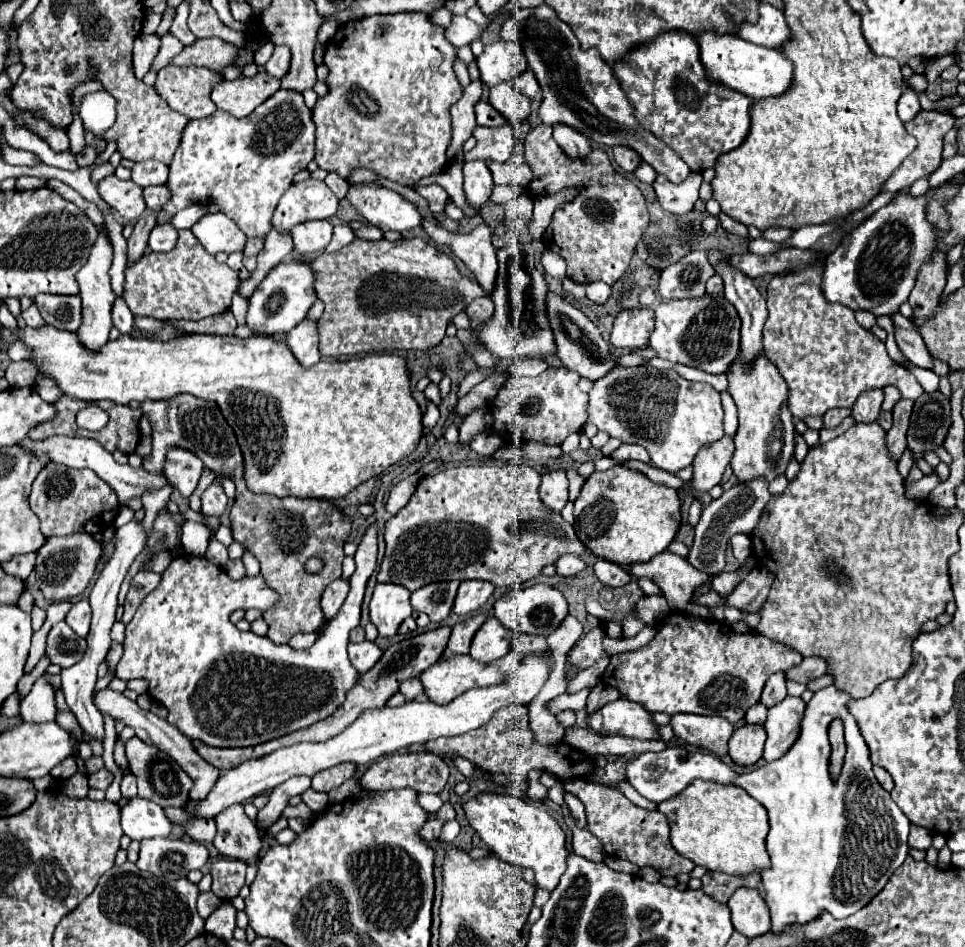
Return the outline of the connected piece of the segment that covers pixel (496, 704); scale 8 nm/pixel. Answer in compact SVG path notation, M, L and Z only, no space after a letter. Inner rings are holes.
M547 647L547 649L533 651L527 657L523 657L519 661L519 665L505 675L503 683L493 685L493 687L467 691L461 697L453 699L449 705L435 705L431 701L425 701L425 703L411 701L401 707L367 709L347 729L343 729L339 735L331 737L329 741L299 743L293 747L283 747L283 749L277 749L265 757L245 761L243 765L239 765L235 769L223 771L217 785L213 787L213 791L189 811L189 819L191 821L215 819L227 805L245 803L265 791L271 791L273 787L281 785L283 781L287 781L289 777L295 777L295 775L313 777L317 771L329 769L329 767L345 763L345 761L351 761L357 765L373 763L375 759L395 753L397 749L409 747L413 743L427 743L427 741L441 737L441 735L453 737L453 735L461 735L471 729L477 729L477 727L485 725L493 717L493 713L501 707L507 707L513 703L529 705L539 695L543 685L547 683L551 671L553 671L553 653Z

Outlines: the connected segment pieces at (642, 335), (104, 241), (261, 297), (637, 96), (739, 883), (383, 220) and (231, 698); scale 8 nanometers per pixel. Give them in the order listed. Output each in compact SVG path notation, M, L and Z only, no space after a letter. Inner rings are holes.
M651 307L623 309L615 317L613 331L611 331L611 343L623 349L645 347L653 331L653 323L655 323L655 313Z
M101 229L99 231L99 237L95 241L95 245L91 247L91 253L89 253L89 261L79 269L79 273L75 275L77 279L77 285L81 289L81 299L83 299L83 323L77 331L79 335L79 341L87 347L87 349L101 349L107 339L109 339L109 331L113 327L111 323L111 307L113 307L113 301L115 301L115 295L111 291L111 285L109 285L109 269L111 269L111 261L113 261L113 245L111 241L107 239L105 231Z
M289 259L281 263L279 267L271 269L267 277L259 283L255 293L249 299L249 311L247 311L247 327L255 333L289 333L297 323L301 323L309 311L309 307L315 303L315 273L309 263L299 259Z
M665 31L649 43L635 45L633 49L629 49L629 53L623 59L615 61L613 73L621 89L625 91L639 125L651 131L663 143L667 143L675 153L679 153L679 157L695 173L701 173L713 167L721 153L727 153L739 147L743 137L749 131L749 105L751 105L749 97L743 97L741 93L729 91L719 85L715 89L715 85L707 81L701 59L699 59L697 41L687 31Z
M707 871L701 881L703 881L703 891L707 895L711 895L715 901L727 903L735 889L739 889L739 887L759 887L761 875L751 873L747 877L733 877L733 875L719 873L719 871Z
M351 185L345 199L363 219L373 223L381 231L415 229L421 221L421 215L411 201L381 185Z
M373 523L355 553L357 569L351 575L351 591L343 601L339 613L327 623L327 629L319 635L311 649L295 651L289 645L275 645L269 637L255 633L241 633L229 621L229 613L235 609L267 609L275 607L279 595L265 585L261 575L243 577L233 581L225 569L211 565L205 557L179 555L171 559L159 585L141 601L135 617L127 623L127 637L123 641L123 657L117 663L117 677L129 681L143 677L149 681L149 697L157 699L169 709L167 723L177 727L191 741L203 741L211 747L249 747L269 739L283 737L291 731L313 725L319 719L329 717L337 705L345 699L345 693L355 685L359 673L347 657L349 631L359 625L361 603L367 579L375 571L377 561L377 533L379 525Z

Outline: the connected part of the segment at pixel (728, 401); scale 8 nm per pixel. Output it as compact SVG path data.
M721 391L721 403L723 403L723 411L725 411L725 433L727 435L735 435L737 431L737 407L729 395L729 391Z

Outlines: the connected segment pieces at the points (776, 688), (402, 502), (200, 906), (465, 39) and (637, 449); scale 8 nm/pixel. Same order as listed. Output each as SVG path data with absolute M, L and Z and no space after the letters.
M779 671L779 673L775 673L775 675L771 675L767 679L765 689L763 689L763 695L761 695L761 703L765 707L773 707L779 701L783 701L785 695L787 695L787 689L785 689L785 673Z
M413 473L413 475L409 475L407 479L403 479L399 481L397 485L393 485L389 493L389 499L387 499L387 503L385 503L385 511L389 513L389 515L395 515L399 509L403 509L407 503L409 503L409 499L413 497L413 493L415 493L415 489L417 489L417 483L423 479L423 475L421 473Z
M211 891L201 893L199 899L197 899L197 911L199 911L199 915L201 915L203 919L207 919L219 905L221 905L221 901L219 901Z
M453 17L453 23L447 27L447 39L453 43L453 47L469 45L479 35L481 29L477 27L477 23L473 23L467 17Z
M621 445L613 455L613 459L617 461L625 461L625 459L639 459L639 461L649 461L647 457L647 451L641 449L641 445Z

